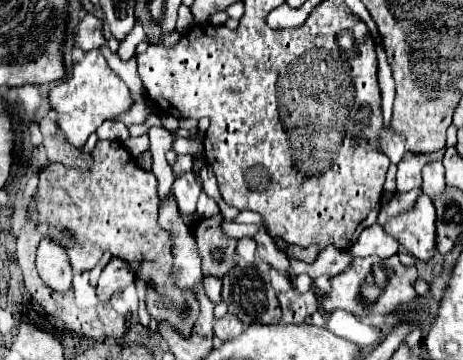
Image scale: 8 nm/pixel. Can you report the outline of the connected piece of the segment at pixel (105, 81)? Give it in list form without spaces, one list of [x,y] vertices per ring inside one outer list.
[[[98,49],[88,51],[84,61],[74,65],[72,77],[62,79],[50,91],[50,105],[58,113],[58,127],[74,147],[84,147],[90,133],[94,133],[104,121],[112,121],[116,115],[126,113],[132,103],[134,101],[126,83],[108,67],[104,55]]]

